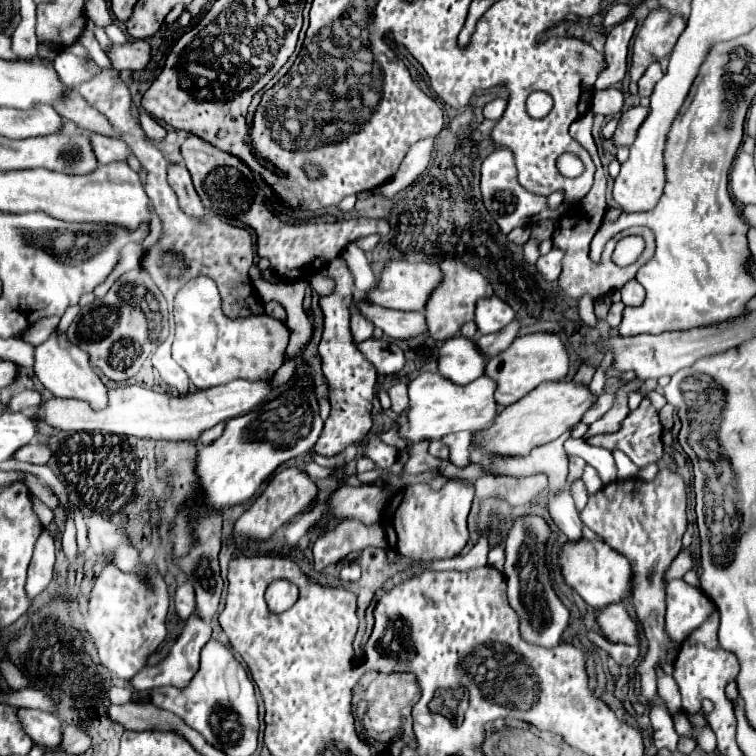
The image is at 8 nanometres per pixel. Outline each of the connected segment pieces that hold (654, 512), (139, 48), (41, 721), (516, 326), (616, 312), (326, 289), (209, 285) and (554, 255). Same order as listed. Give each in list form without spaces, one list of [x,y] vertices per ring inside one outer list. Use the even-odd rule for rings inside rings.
[[[670,469],[658,471],[658,475],[652,481],[642,479],[626,479],[626,481],[614,481],[612,491],[606,487],[594,495],[588,497],[588,505],[580,513],[580,519],[586,527],[590,527],[600,539],[604,539],[606,545],[610,545],[614,551],[622,553],[630,559],[634,565],[634,577],[638,577],[638,585],[634,589],[634,607],[636,615],[642,623],[644,635],[648,639],[648,653],[644,655],[642,663],[636,667],[640,675],[640,693],[652,701],[656,697],[656,671],[654,665],[660,663],[664,673],[672,673],[676,655],[680,651],[680,645],[672,641],[670,635],[666,635],[664,629],[664,571],[672,563],[672,559],[678,555],[682,547],[682,535],[686,531],[686,487],[678,473]]]
[[[134,39],[126,45],[114,45],[110,61],[118,71],[140,71],[152,59],[152,45],[146,39]]]
[[[18,709],[18,721],[22,723],[24,733],[38,745],[56,747],[62,735],[62,723],[54,713],[38,709]]]
[[[512,321],[510,325],[506,325],[506,329],[500,329],[498,333],[478,337],[476,345],[482,349],[482,353],[486,353],[486,357],[490,355],[494,357],[510,347],[510,343],[518,337],[518,331],[520,331],[520,321]]]
[[[618,301],[618,303],[612,303],[612,305],[610,305],[610,313],[608,313],[606,321],[608,321],[608,325],[610,325],[612,329],[616,329],[616,327],[620,325],[622,309],[624,309],[624,303],[622,303],[622,301]]]
[[[322,273],[312,275],[308,283],[310,283],[310,287],[312,287],[318,295],[328,295],[328,293],[334,289],[334,283],[332,283],[328,277],[324,277]]]
[[[210,277],[188,281],[174,299],[176,337],[172,357],[198,389],[210,389],[234,379],[258,381],[276,373],[284,361],[290,329],[268,313],[228,319],[220,309],[220,295]]]
[[[552,249],[548,255],[542,255],[538,261],[536,261],[536,267],[538,271],[544,275],[546,281],[556,281],[558,275],[560,275],[560,269],[562,269],[562,259],[564,259],[564,251],[562,249]]]

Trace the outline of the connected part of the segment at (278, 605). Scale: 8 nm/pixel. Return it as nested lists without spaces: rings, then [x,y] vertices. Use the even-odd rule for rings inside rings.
[[[274,581],[266,589],[266,603],[274,613],[290,609],[298,599],[298,587],[288,581]]]

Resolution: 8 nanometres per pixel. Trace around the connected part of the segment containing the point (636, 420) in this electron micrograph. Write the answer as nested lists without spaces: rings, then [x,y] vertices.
[[[644,399],[636,411],[628,413],[628,417],[622,421],[622,431],[594,435],[588,441],[610,450],[620,449],[638,467],[658,463],[664,455],[662,425],[658,419],[658,411],[650,405],[648,399]]]

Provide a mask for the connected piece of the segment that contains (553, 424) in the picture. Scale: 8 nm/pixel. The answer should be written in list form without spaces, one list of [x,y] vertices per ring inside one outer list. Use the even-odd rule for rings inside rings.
[[[544,381],[534,389],[534,393],[522,397],[522,401],[508,405],[502,409],[502,413],[496,417],[494,425],[474,433],[474,441],[486,451],[498,453],[498,455],[526,455],[534,447],[550,443],[558,439],[562,433],[576,427],[584,413],[596,403],[598,393],[590,391],[584,383],[574,381]]]

